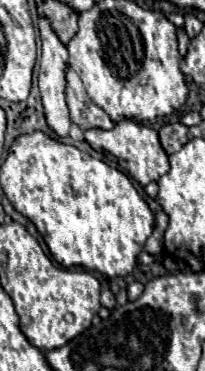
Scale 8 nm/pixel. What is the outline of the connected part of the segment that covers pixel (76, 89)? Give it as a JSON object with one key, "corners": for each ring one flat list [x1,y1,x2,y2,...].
{"corners":[[66,67,66,103,70,109,70,119,76,123,82,131,90,127,100,129,112,129,114,123,108,117,104,109,100,109,86,93,80,77,76,71]]}

